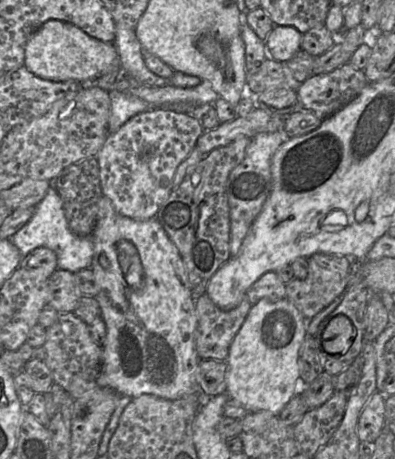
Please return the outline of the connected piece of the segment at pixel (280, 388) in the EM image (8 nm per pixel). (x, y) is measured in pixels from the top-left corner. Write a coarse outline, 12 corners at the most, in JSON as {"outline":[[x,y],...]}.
{"outline":[[252,305],[226,359],[226,393],[279,414],[299,388],[306,320]]}

